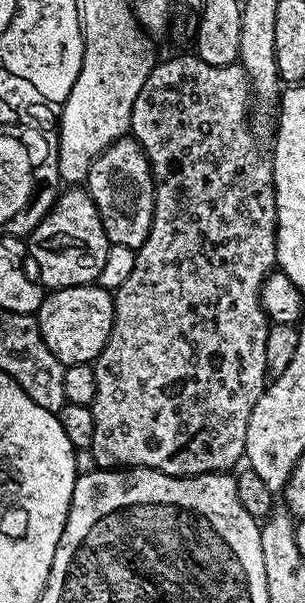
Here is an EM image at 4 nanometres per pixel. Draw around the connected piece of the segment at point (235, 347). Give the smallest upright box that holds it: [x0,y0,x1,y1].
[89,54,277,476]

